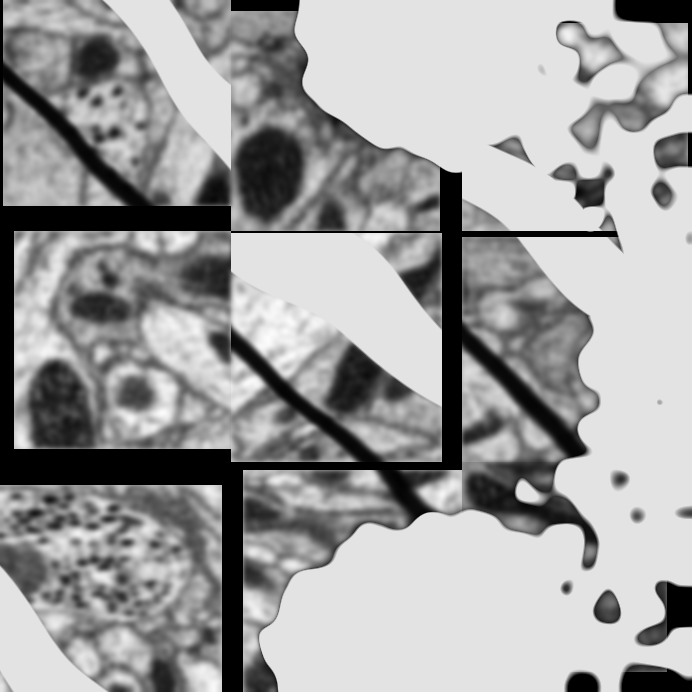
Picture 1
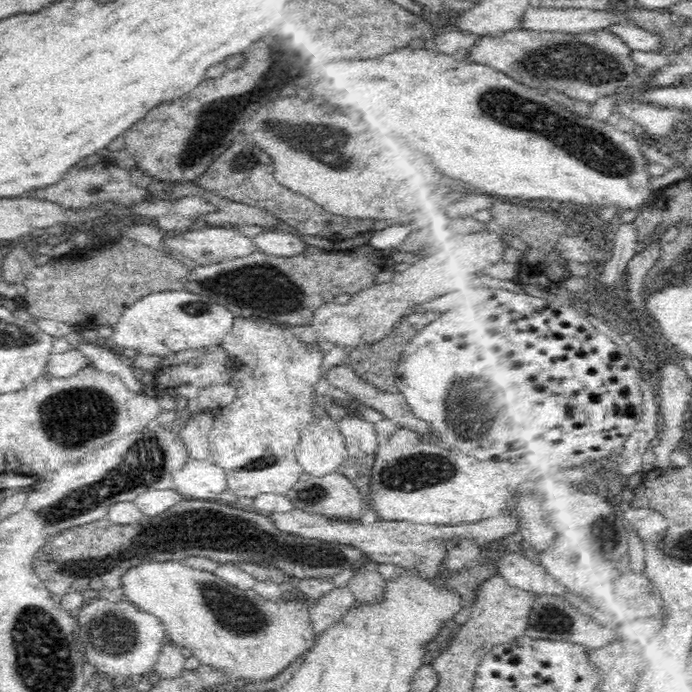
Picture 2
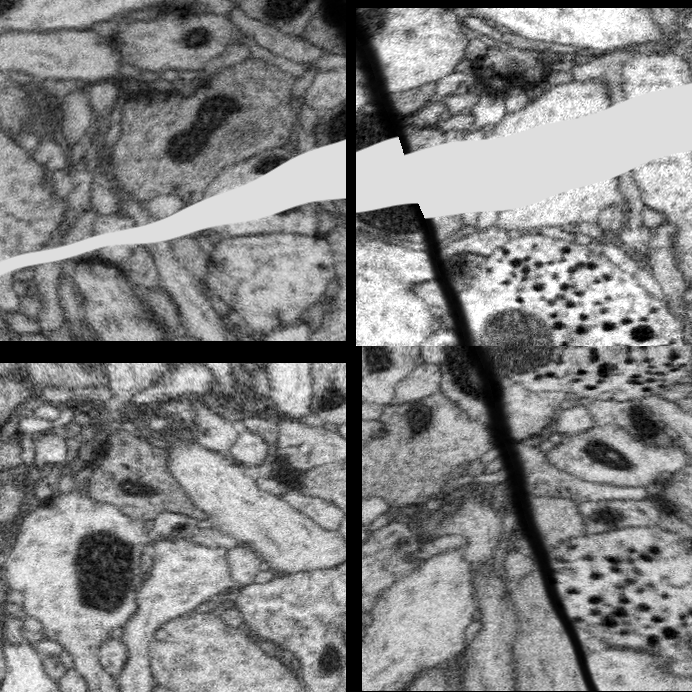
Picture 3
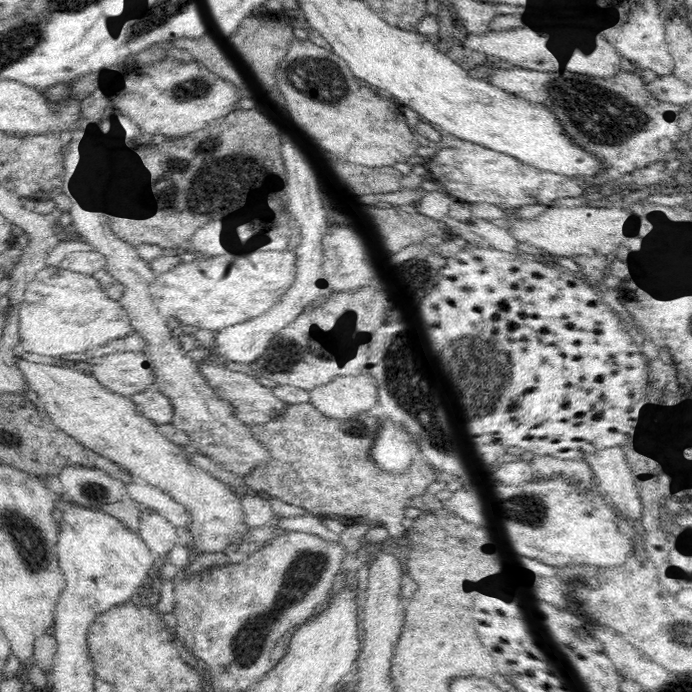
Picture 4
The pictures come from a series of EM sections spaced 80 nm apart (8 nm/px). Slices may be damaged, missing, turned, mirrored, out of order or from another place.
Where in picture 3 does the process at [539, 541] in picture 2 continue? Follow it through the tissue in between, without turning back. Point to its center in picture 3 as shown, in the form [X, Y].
[574, 421]

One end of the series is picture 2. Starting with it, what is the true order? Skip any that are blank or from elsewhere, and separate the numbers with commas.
2, 1, 3, 4

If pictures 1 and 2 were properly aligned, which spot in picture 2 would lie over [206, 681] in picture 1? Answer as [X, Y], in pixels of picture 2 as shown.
[649, 526]

